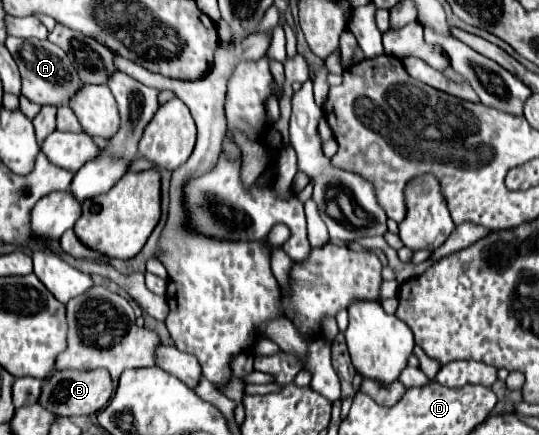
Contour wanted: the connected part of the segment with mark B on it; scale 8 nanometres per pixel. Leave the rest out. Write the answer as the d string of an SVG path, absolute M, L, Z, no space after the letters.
M99 368L99 370L63 370L63 372L55 372L43 384L39 404L57 416L67 416L67 418L83 416L83 414L89 416L89 414L95 414L101 408L105 408L105 404L111 398L111 392L113 392L111 376L103 368Z

